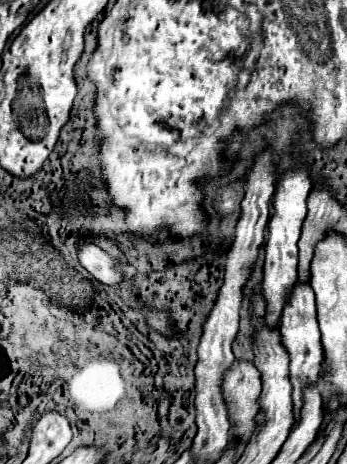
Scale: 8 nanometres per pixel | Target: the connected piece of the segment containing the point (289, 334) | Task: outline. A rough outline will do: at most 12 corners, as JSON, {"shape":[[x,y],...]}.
{"shape":[[309,284],[281,318],[289,354],[293,414],[299,424],[303,390],[319,380],[323,346]]}

